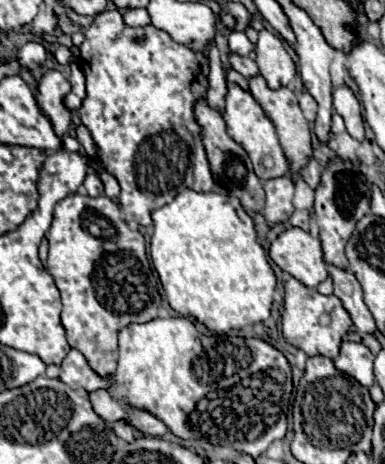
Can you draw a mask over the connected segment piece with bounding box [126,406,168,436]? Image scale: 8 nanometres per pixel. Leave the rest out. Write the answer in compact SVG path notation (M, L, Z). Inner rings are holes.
M126 406L128 410L128 416L130 416L130 422L136 430L144 432L144 434L150 434L150 436L164 436L168 432L166 424L160 422L156 416L152 416L150 412L146 410L136 410L132 406Z

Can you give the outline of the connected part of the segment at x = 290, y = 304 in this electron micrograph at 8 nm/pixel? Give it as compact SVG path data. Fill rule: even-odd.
M288 278L284 282L284 312L282 312L282 336L286 338L288 344L300 348L306 352L306 356L328 356L328 358L336 358L338 350L340 350L340 342L342 336L348 332L348 328L352 326L352 320L348 316L348 312L344 310L344 306L340 304L340 300L336 296L324 296L320 292L316 292L314 288L306 288L302 282L298 282L296 278Z

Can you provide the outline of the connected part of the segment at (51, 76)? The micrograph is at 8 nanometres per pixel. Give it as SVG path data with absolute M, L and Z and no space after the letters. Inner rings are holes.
M48 70L46 74L42 74L34 92L36 104L40 104L44 116L52 120L52 128L56 128L58 136L66 134L70 126L70 110L64 104L68 92L70 82L58 70Z

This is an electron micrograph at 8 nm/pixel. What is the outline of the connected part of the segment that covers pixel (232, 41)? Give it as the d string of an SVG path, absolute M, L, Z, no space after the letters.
M230 32L228 44L230 44L230 50L236 54L250 54L254 50L254 44L246 38L244 32Z

